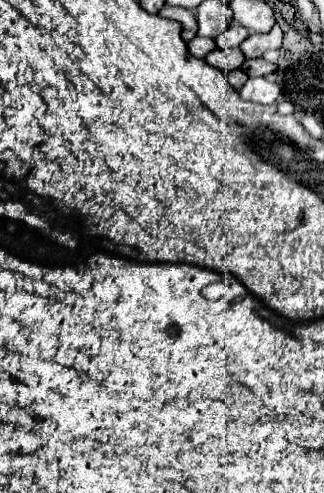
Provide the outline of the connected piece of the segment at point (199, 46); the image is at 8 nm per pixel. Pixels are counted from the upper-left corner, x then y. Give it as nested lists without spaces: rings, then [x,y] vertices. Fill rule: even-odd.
[[[195,36],[187,46],[189,46],[189,52],[193,56],[197,56],[197,58],[205,58],[211,50],[217,48],[217,44],[215,44],[213,38],[201,38],[201,36]]]

